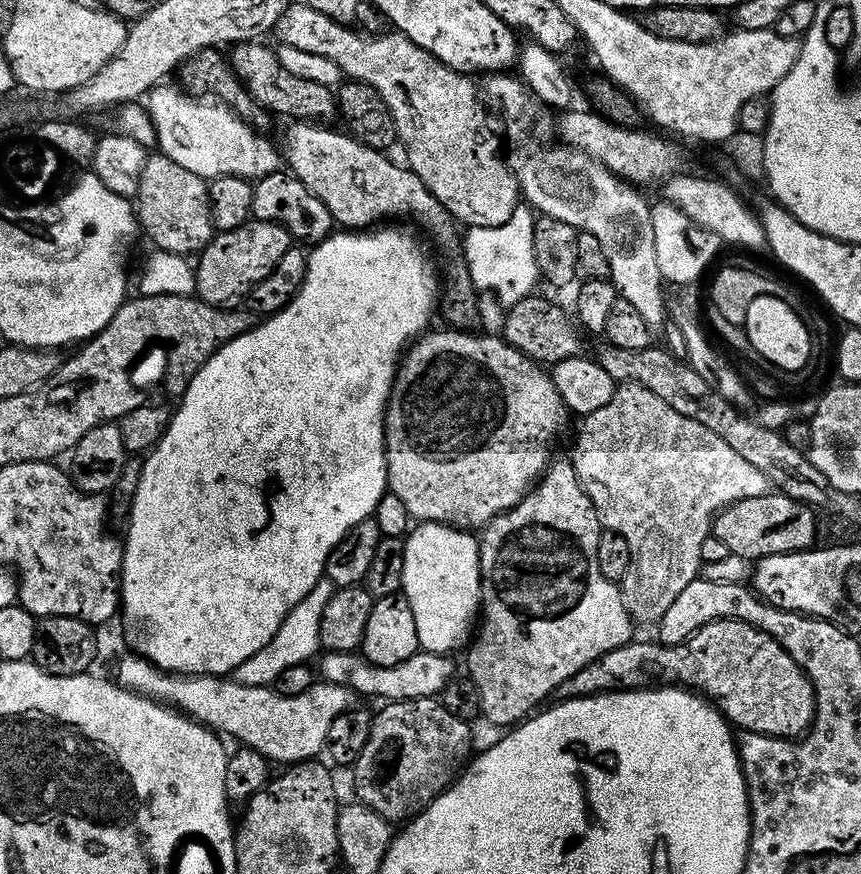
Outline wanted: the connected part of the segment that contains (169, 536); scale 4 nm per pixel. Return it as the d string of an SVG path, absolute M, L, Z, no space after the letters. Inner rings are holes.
M380 226L375 230L336 230L329 234L325 240L319 241L313 247L316 249L311 249L308 252L308 269L304 275L304 284L296 292L295 298L280 312L274 312L271 316L261 319L256 327L250 329L246 334L226 342L200 367L198 374L194 374L194 378L188 383L188 389L185 390L184 395L179 397L178 404L180 404L180 409L171 413L164 435L147 453L146 459L143 461L141 478L138 482L137 492L132 498L131 513L126 523L128 537L125 535L122 540L124 568L120 572L121 601L119 611L122 616L124 612L124 640L132 647L129 649L135 655L145 656L151 664L158 665L164 672L171 672L181 676L222 677L235 673L236 668L242 666L242 662L246 662L246 658L250 658L250 654L258 654L258 650L262 650L262 646L266 646L266 642L270 642L270 638L274 638L274 634L278 634L278 626L282 626L286 614L290 614L290 610L294 610L294 606L298 606L298 602L302 602L302 598L306 598L306 594L310 594L310 590L314 590L316 583L324 576L328 549L333 548L336 545L336 541L341 540L360 519L367 517L370 510L375 510L378 502L385 494L388 482L388 459L384 453L384 408L388 404L388 394L392 389L392 379L396 377L396 365L404 349L431 325L428 323L432 320L432 311L435 308L437 311L438 308L438 297L442 292L442 280L438 272L436 276L435 266L428 264L428 256L424 253L423 246L410 233L403 232L400 228L384 227L388 226Z

